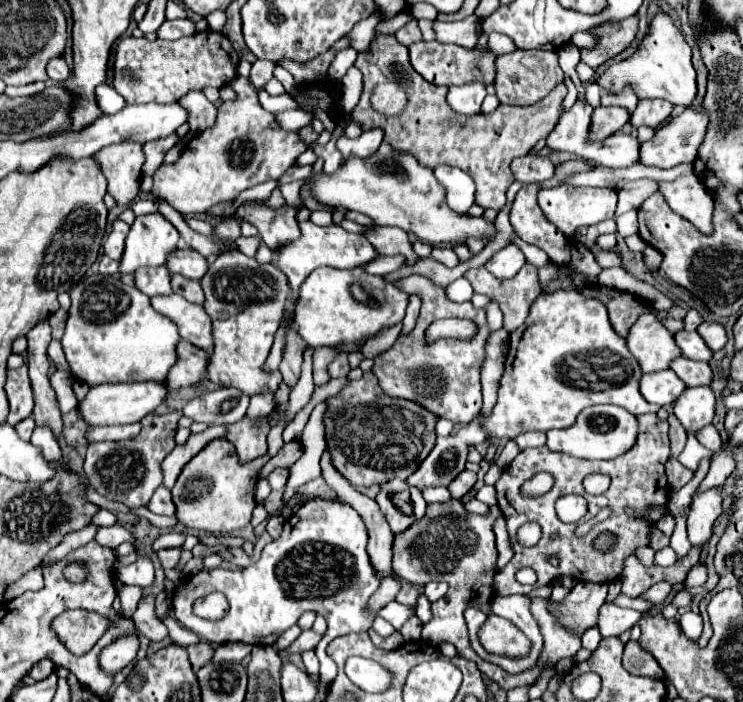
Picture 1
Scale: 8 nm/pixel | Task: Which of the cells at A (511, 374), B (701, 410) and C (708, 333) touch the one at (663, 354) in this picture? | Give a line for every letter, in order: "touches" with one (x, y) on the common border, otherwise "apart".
A: touches (633, 356)
B: apart
C: apart

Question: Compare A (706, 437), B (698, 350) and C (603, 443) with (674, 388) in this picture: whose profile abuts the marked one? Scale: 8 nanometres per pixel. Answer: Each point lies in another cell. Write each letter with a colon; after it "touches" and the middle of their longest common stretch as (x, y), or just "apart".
A: apart
B: apart
C: apart

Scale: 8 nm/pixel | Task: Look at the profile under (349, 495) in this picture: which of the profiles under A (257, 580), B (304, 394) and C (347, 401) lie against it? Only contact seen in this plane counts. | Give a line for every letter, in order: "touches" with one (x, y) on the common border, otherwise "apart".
A: touches (367, 535)
B: apart
C: touches (338, 470)

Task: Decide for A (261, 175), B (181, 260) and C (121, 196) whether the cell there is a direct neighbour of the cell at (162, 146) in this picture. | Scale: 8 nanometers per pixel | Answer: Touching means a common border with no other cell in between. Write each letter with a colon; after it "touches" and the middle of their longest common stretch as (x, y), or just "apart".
A: touches (157, 169)
B: apart
C: touches (144, 160)

